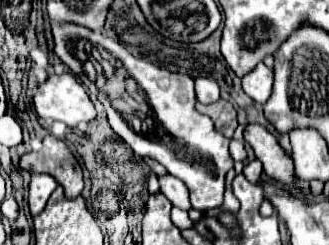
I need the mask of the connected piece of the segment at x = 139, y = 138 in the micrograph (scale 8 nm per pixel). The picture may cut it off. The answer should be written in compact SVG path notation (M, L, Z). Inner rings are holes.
M52 22L52 34L54 34L54 52L56 56L82 80L82 84L86 84L96 96L98 100L104 104L106 112L108 112L108 122L112 126L112 130L140 156L150 156L154 160L158 160L168 174L180 178L188 190L190 190L190 202L196 210L210 210L222 204L222 196L224 196L224 176L226 172L232 168L232 158L228 154L228 138L222 136L220 132L216 132L212 119L201 114L195 108L196 95L194 90L194 80L186 74L178 74L178 72L168 72L164 68L154 66L152 62L148 62L146 58L134 58L122 44L104 38L100 32L92 32L86 28L80 28L76 24L56 24ZM80 40L86 40L90 44L102 46L106 48L114 58L118 58L128 74L138 82L138 86L144 90L150 108L156 114L156 122L160 122L160 130L156 130L156 134L136 134L130 126L126 126L126 122L122 120L120 112L112 108L110 100L106 98L106 94L100 94L96 84L90 82L90 78L86 76L82 62L76 58L76 46Z

